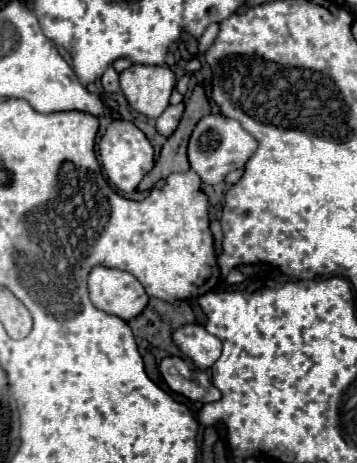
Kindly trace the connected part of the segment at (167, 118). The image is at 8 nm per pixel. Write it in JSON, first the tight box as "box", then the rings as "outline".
{"box":[156,103,184,137],"outline":[[[184,103],[168,105],[168,109],[166,109],[166,111],[158,117],[158,121],[156,121],[156,129],[158,129],[158,133],[170,137],[170,135],[176,131],[182,113],[184,113]]]}

